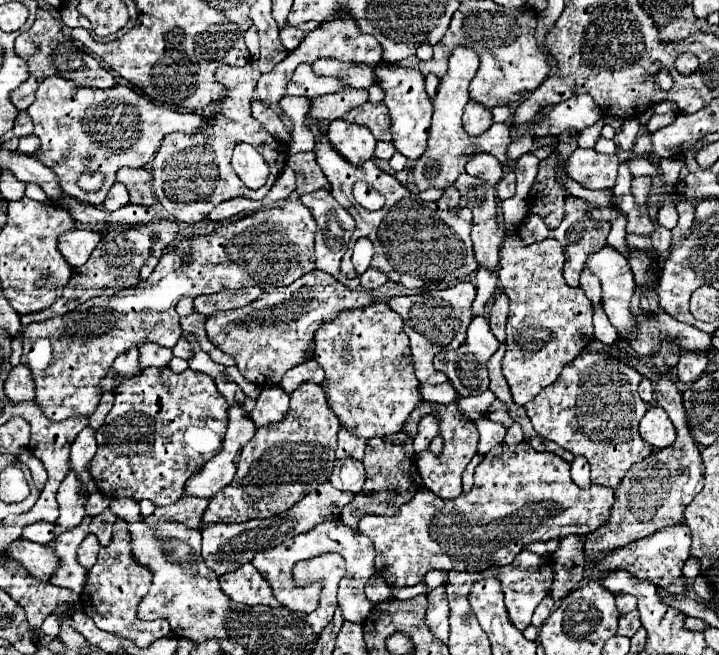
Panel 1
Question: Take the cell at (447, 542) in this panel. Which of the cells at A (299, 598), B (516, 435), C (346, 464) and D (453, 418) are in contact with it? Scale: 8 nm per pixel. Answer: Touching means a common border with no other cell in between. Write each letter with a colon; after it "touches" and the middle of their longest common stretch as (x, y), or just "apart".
A: touches (373, 546)
B: touches (512, 445)
C: apart
D: touches (439, 495)

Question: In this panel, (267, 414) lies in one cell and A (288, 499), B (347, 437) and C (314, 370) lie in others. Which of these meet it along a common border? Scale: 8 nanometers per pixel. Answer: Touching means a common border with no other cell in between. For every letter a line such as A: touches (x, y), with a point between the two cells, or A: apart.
A: touches (278, 421)
B: apart
C: touches (284, 390)

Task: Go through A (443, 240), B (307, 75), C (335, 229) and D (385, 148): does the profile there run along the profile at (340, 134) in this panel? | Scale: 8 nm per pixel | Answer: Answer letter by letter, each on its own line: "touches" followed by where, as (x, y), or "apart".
A: touches (342, 156)
B: apart
C: apart
D: touches (374, 149)

